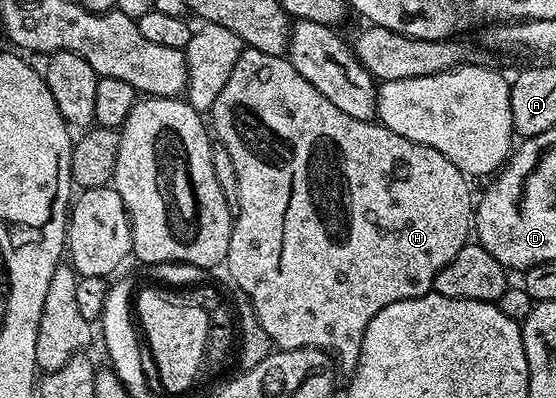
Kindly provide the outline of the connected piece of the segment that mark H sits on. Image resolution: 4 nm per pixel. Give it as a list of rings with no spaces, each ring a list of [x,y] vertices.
[[[245,47],[226,86],[212,106],[210,128],[218,143],[230,154],[238,178],[238,208],[232,221],[226,269],[232,275],[233,282],[240,287],[239,291],[250,298],[254,314],[258,314],[258,322],[262,322],[262,330],[270,334],[277,349],[322,348],[334,357],[341,369],[355,369],[364,331],[374,314],[386,310],[386,306],[399,300],[418,298],[433,291],[434,278],[451,262],[454,254],[458,254],[458,250],[469,243],[473,235],[474,192],[472,196],[469,177],[458,170],[450,158],[438,154],[438,150],[430,146],[422,146],[418,142],[410,142],[410,138],[402,138],[402,134],[394,134],[394,130],[379,122],[359,120],[350,118],[350,114],[342,114],[342,110],[338,110],[330,98],[318,94],[318,90],[314,90],[314,86],[310,86],[310,82],[306,82],[306,78],[302,78],[302,74],[298,74],[298,70],[294,70],[294,66],[284,56]]]

